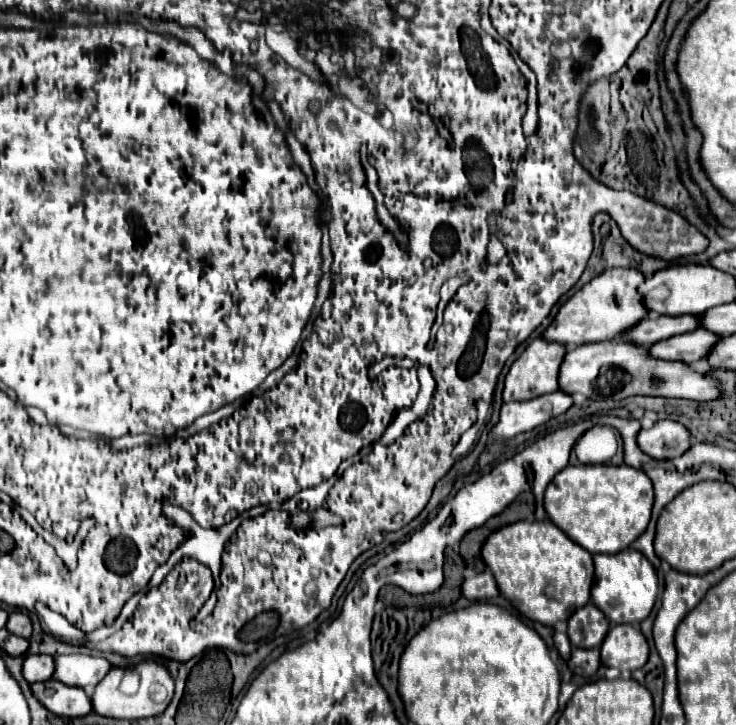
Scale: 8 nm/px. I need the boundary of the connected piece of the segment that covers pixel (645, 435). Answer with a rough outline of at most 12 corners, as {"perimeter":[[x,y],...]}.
{"perimeter":[[659,420],[639,430],[647,456],[677,458],[691,446],[687,428]]}

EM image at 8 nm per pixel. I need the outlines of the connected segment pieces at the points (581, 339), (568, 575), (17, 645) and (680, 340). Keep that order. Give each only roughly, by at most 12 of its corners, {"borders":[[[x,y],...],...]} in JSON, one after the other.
{"borders":[[[609,268],[559,308],[541,338],[579,346],[647,316],[635,268]],[[553,522],[489,534],[499,592],[553,626],[589,602],[593,556]],[[11,634],[11,656],[25,656],[29,642]],[[695,332],[659,340],[647,350],[659,360],[707,372],[705,358],[719,336]]]}

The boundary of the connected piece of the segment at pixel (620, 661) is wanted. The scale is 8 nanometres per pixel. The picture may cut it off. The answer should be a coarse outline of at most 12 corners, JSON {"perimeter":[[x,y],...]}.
{"perimeter":[[615,624],[601,644],[601,664],[645,666],[649,644],[633,624]]}

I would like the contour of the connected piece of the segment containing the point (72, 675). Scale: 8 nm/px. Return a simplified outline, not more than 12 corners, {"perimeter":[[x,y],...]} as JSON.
{"perimeter":[[55,656],[53,678],[87,692],[103,680],[105,658]]}

